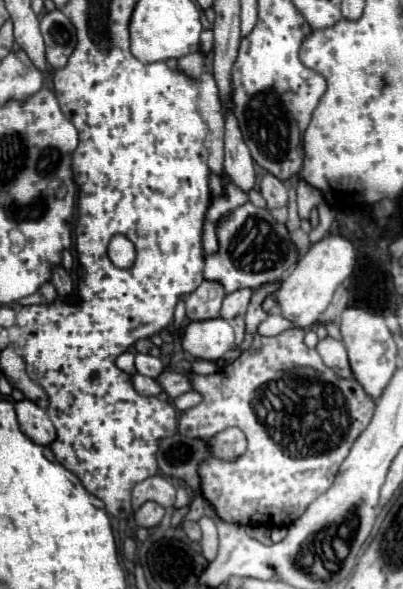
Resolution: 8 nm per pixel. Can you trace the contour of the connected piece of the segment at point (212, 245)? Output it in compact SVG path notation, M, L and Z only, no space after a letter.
M204 224L204 236L202 236L202 244L204 244L204 254L214 254L218 250L218 240L216 240L216 232L214 232L214 224Z

